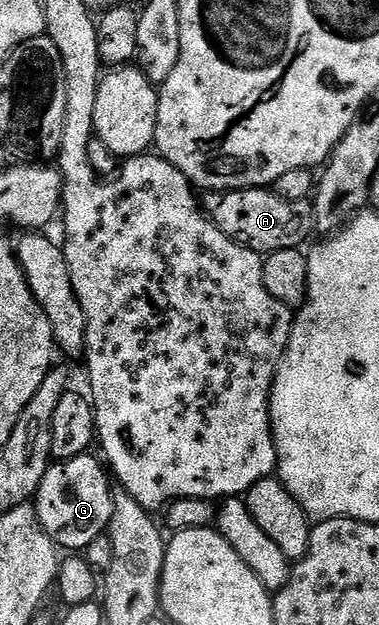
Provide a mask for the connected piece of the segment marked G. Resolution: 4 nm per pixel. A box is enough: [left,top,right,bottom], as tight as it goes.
[33,453,114,553]

